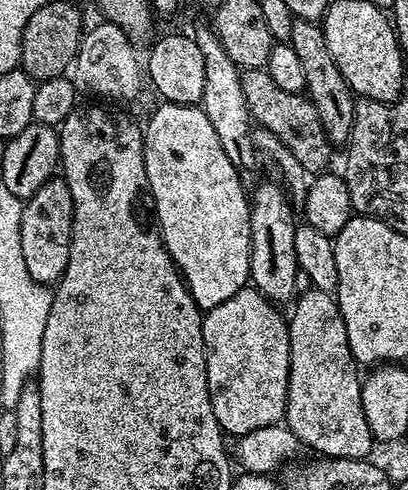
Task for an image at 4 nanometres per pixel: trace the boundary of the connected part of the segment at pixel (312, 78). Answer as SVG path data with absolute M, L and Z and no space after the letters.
M299 21L292 23L292 35L288 44L302 64L306 76L305 92L320 115L322 130L331 146L342 147L350 140L352 131L352 115L354 114L355 93L350 90L349 83L340 75L340 67L336 67L336 59L332 59L332 51L328 51L328 43L324 39L324 31L317 21Z

